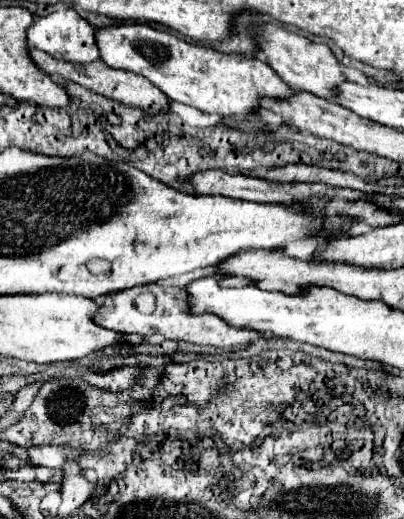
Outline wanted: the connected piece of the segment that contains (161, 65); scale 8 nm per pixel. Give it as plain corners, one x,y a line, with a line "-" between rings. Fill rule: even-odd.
149,24
103,28
97,32
97,46
101,48
103,62
111,68
141,74
157,84
171,100
195,106
207,114
219,114
221,118
249,116
261,106
263,98
289,100
289,96
295,94
295,90
261,58
221,54
213,48
191,44
173,34
155,30

